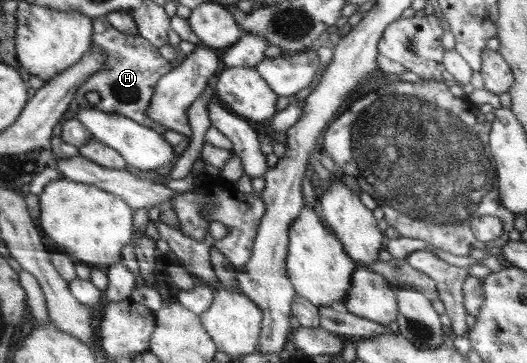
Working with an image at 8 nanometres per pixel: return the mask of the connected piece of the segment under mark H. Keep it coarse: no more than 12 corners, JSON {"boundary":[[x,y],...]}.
{"boundary":[[92,19],[104,67],[74,103],[149,119],[156,86],[171,71],[156,45]]}

